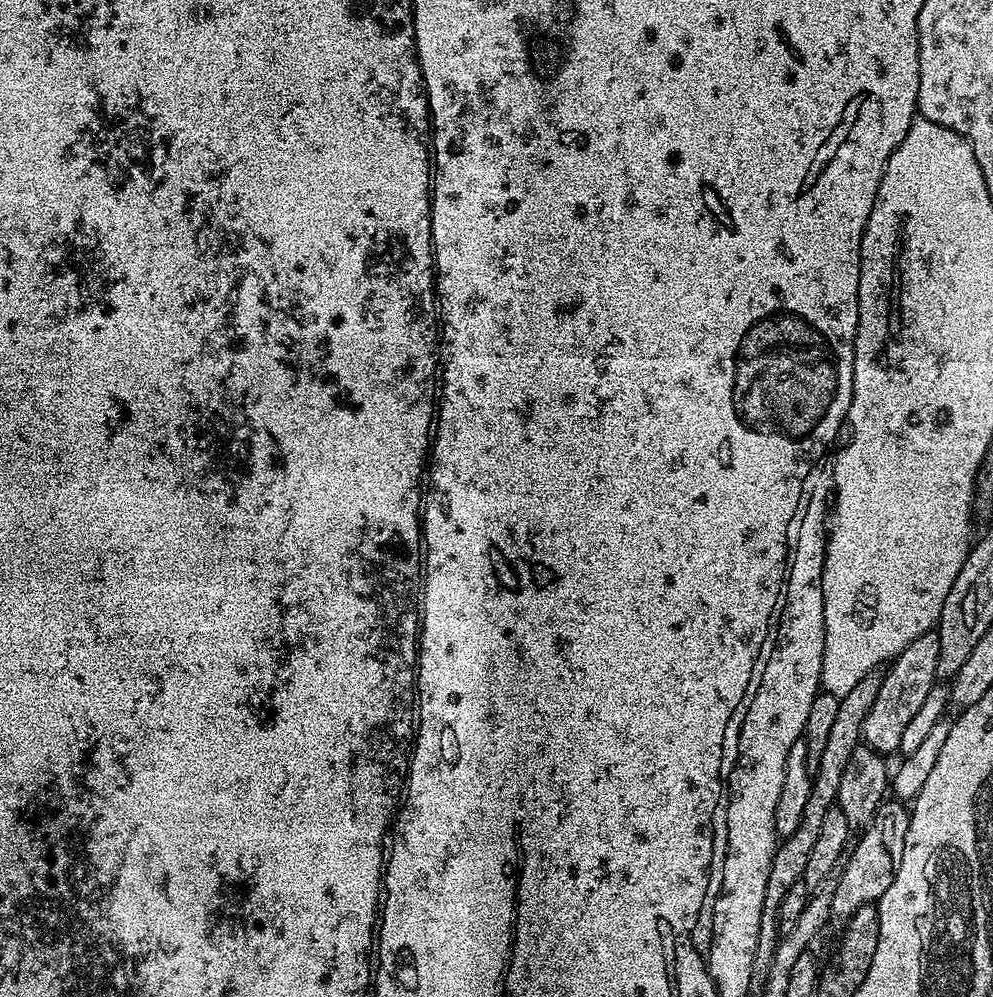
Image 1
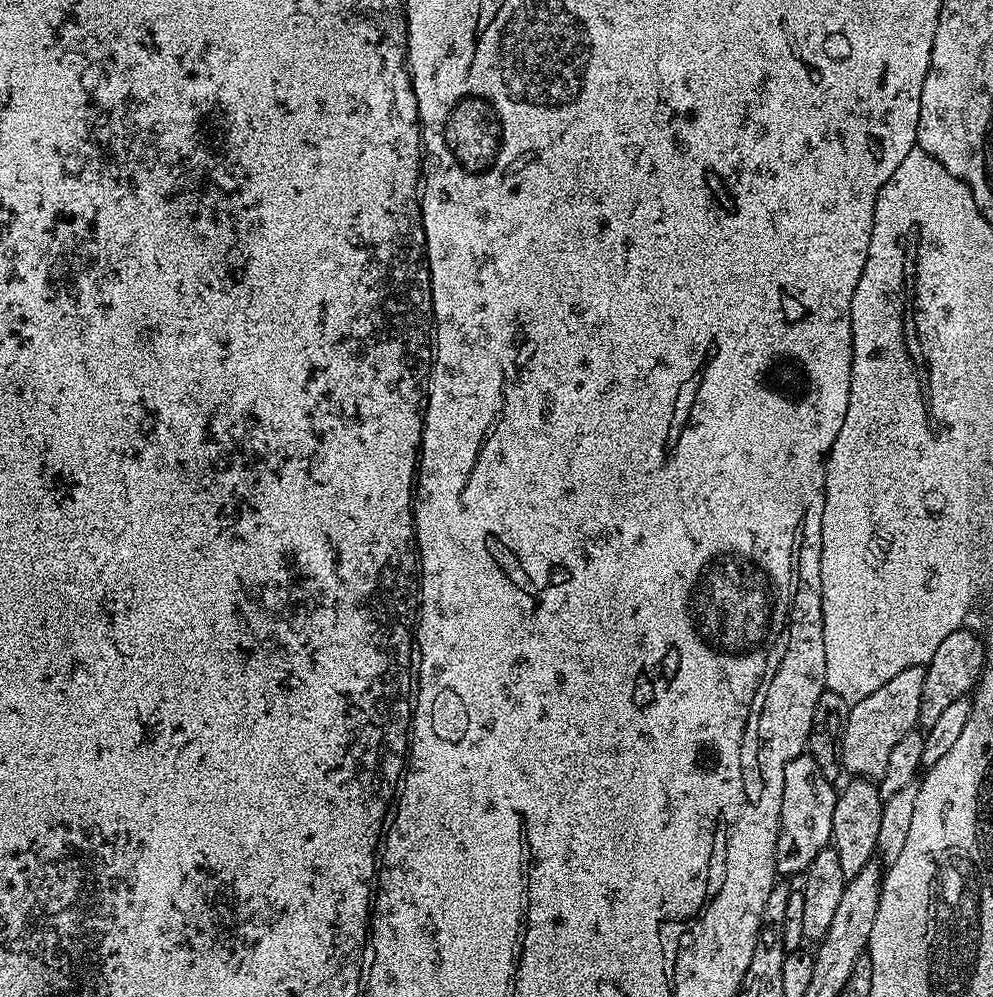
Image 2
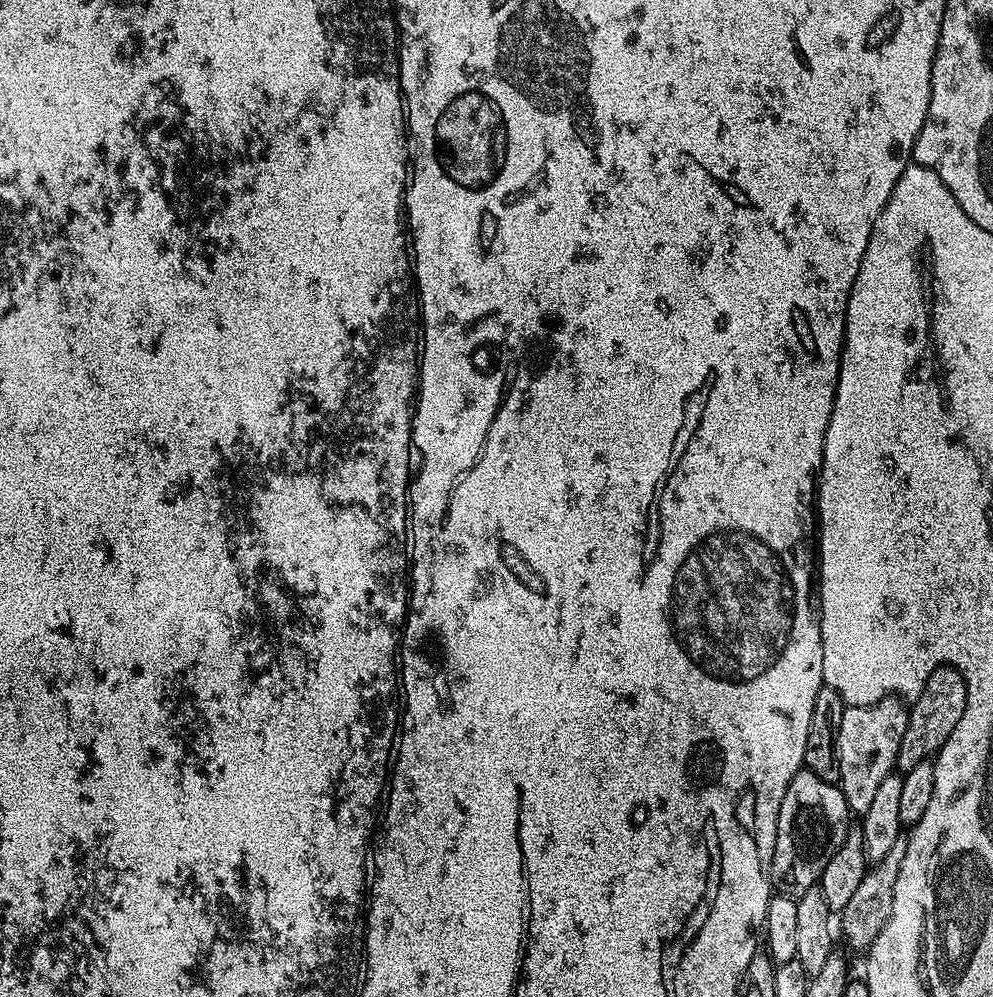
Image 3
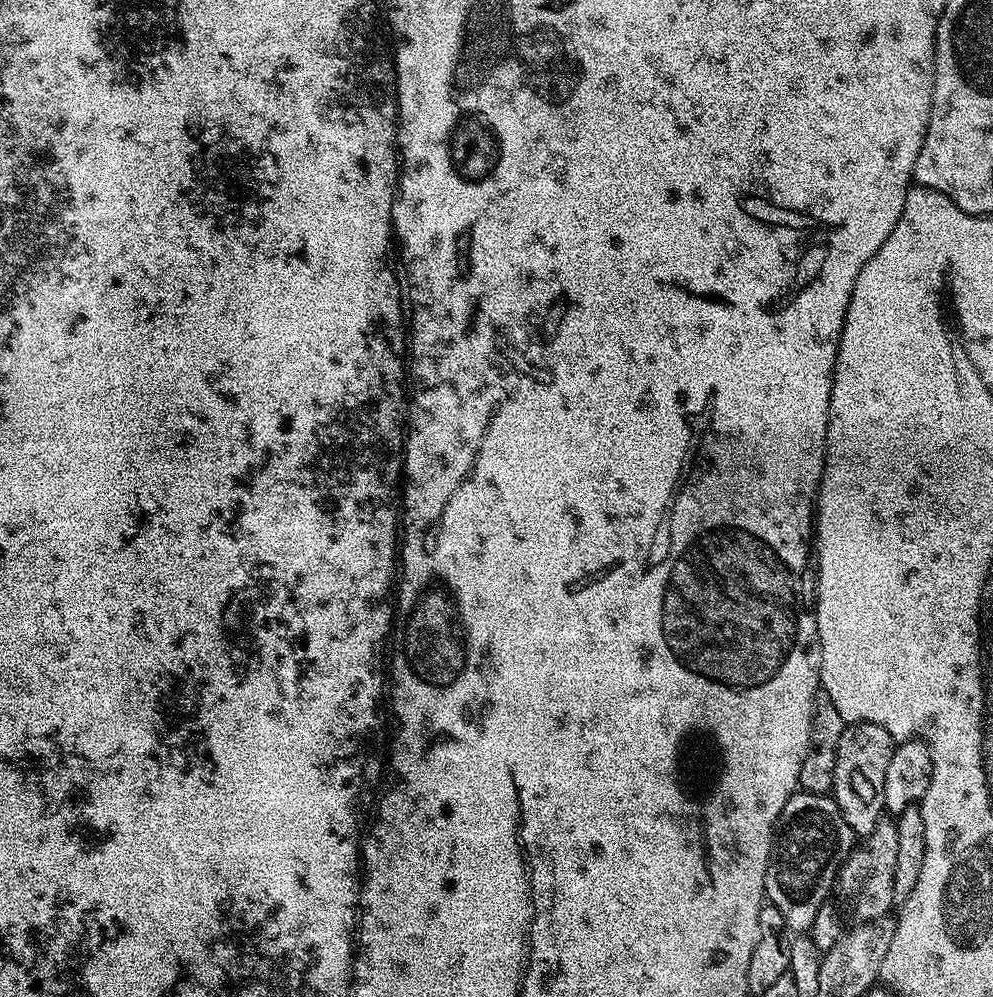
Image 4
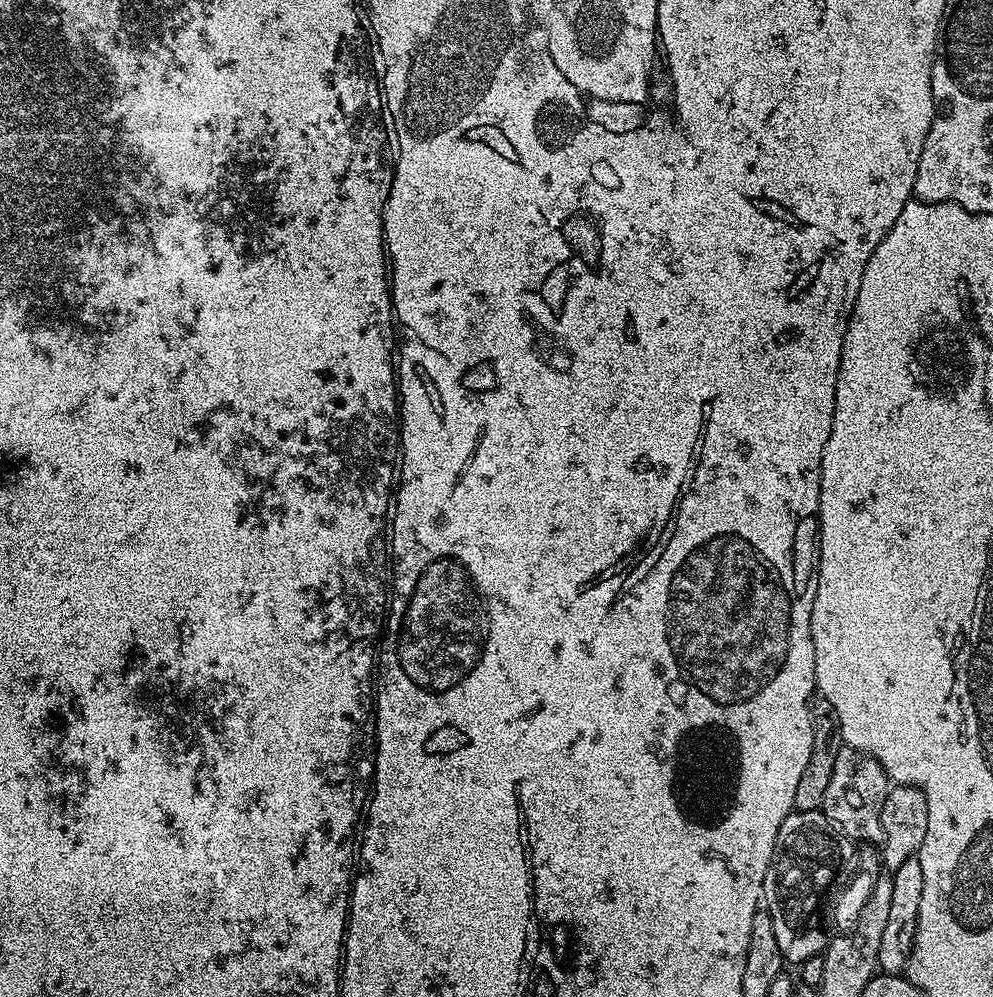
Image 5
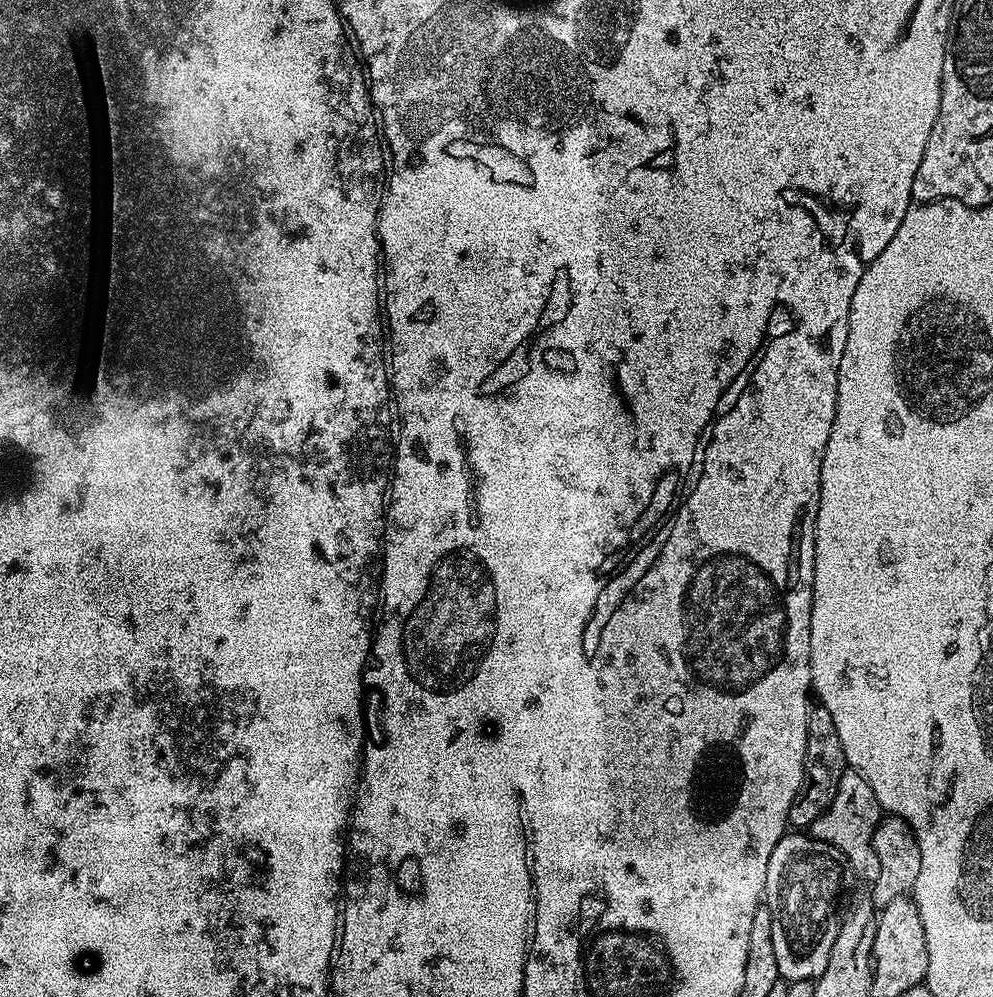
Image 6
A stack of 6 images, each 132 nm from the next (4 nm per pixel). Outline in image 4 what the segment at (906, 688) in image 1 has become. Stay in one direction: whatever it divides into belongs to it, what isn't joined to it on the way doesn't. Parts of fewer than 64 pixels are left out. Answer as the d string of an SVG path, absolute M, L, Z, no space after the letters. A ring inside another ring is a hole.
M849 724L838 742L831 795L857 837L868 837L885 815L886 766L890 766L893 747L893 736L877 724Z

